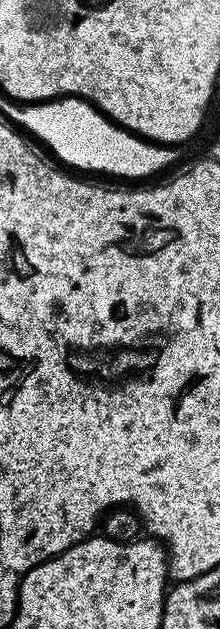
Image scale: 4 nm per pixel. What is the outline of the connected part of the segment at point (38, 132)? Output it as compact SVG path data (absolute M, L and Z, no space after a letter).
M62 97L52 101L37 101L26 107L29 108L22 113L20 126L34 140L42 139L62 159L60 162L66 168L78 172L102 171L105 175L122 175L125 179L145 181L148 175L171 166L177 159L176 146L154 143L126 131L124 127L118 127L84 99Z

